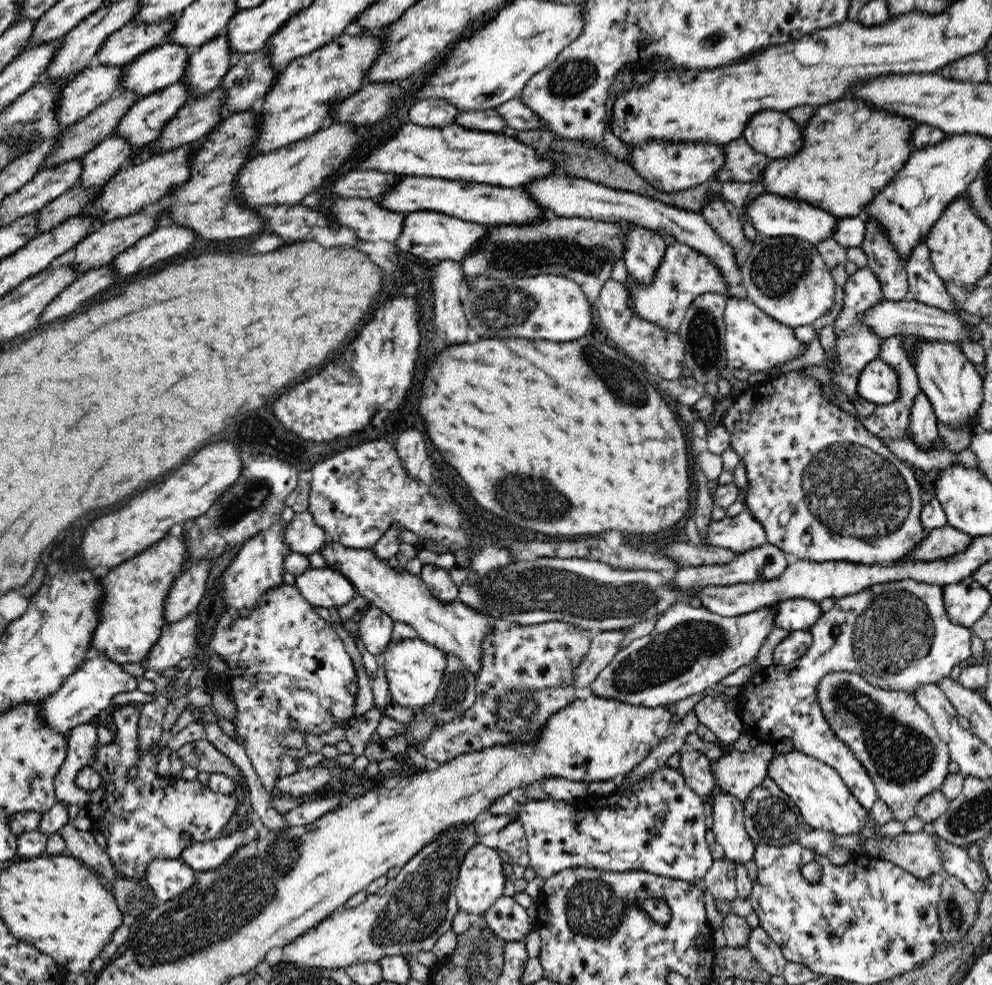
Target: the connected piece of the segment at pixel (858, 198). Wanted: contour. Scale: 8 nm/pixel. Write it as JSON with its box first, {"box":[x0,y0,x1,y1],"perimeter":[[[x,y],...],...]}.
{"box":[758,100,919,218],"perimeter":[[[838,100],[838,102],[826,104],[826,106],[818,106],[812,116],[814,116],[814,118],[810,118],[810,120],[802,126],[802,148],[800,148],[800,152],[798,152],[796,156],[788,156],[788,158],[770,159],[770,162],[766,164],[766,168],[762,170],[758,182],[763,183],[766,193],[806,202],[837,218],[862,216],[862,208],[866,206],[868,202],[872,202],[872,198],[882,192],[882,189],[896,176],[899,170],[904,168],[904,164],[908,162],[908,158],[910,158],[915,150],[914,145],[912,145],[912,130],[914,130],[914,126],[918,126],[919,124],[916,123],[914,119],[904,118],[904,115],[882,110],[882,108],[878,108],[878,106],[870,104],[870,102],[862,102],[862,100]]]}

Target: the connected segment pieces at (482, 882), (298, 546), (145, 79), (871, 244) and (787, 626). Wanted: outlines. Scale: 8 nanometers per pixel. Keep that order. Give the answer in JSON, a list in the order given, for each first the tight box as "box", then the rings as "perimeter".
[{"box":[455,842,507,917],"perimeter":[[[480,842],[466,852],[455,886],[455,895],[460,910],[464,910],[473,917],[484,915],[494,901],[504,894],[504,882],[507,878],[502,871],[504,859],[505,857],[497,849],[489,848]]]},{"box":[282,511,331,555],"perimeter":[[[310,511],[295,513],[290,522],[284,522],[282,533],[290,550],[303,555],[318,554],[331,542],[324,528],[314,521]]]},{"box":[119,43,191,97],"perimeter":[[[164,43],[130,64],[122,65],[122,88],[119,92],[132,91],[141,97],[155,93],[180,81],[186,72],[191,50],[176,43]]]},{"box":[859,219,908,302],"perimeter":[[[866,219],[865,224],[866,235],[859,247],[868,257],[868,268],[882,285],[882,295],[892,302],[908,300],[907,271],[900,255],[894,250],[884,229],[878,227],[878,223]]]},{"box":[770,598,823,632],"perimeter":[[[806,598],[782,600],[770,607],[774,607],[776,611],[774,626],[787,632],[808,630],[818,622],[818,618],[823,614],[820,602]]]}]

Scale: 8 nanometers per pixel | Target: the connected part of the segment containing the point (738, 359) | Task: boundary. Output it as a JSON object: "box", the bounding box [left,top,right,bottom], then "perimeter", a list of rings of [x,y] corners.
{"box":[723,297,806,374],"perimeter":[[[729,297],[726,301],[723,321],[728,367],[746,370],[750,374],[768,373],[770,368],[782,367],[786,362],[800,358],[806,350],[806,344],[796,338],[791,327],[774,320],[749,299]]]}

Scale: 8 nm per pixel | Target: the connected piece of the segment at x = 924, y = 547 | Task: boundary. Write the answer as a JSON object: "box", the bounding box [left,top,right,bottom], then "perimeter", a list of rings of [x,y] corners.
{"box":[895,523,973,564],"perimeter":[[[950,523],[940,528],[928,530],[926,538],[916,546],[914,552],[904,556],[895,564],[904,561],[931,561],[954,556],[958,552],[964,552],[972,544],[973,536],[954,528]]]}

